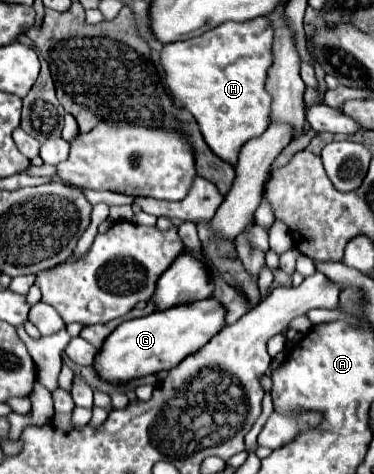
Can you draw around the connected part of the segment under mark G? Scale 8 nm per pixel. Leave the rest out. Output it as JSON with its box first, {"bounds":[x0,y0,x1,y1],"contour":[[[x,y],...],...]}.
{"bounds":[94,298,224,384],"contour":[[[206,298],[123,322],[104,340],[94,358],[94,370],[108,384],[126,384],[136,378],[170,370],[220,332],[224,314],[224,308],[214,298]]]}

